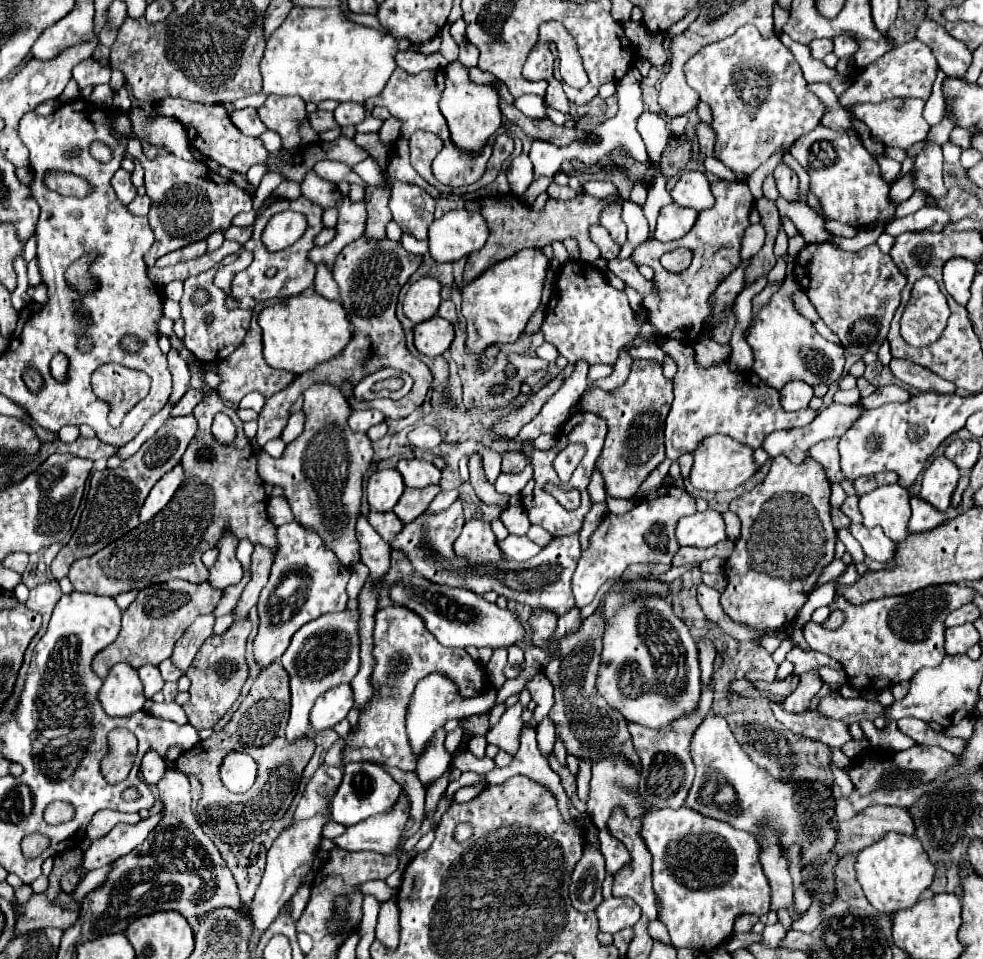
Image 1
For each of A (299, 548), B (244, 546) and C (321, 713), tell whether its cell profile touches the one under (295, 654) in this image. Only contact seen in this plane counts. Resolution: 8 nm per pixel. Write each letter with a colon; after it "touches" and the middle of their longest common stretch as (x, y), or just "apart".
A: touches (304, 625)
B: apart
C: touches (319, 697)

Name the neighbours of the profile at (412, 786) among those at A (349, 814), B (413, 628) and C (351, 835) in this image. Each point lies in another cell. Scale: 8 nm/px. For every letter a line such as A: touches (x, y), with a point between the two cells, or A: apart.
A: touches (394, 779)
B: touches (399, 767)
C: touches (407, 805)

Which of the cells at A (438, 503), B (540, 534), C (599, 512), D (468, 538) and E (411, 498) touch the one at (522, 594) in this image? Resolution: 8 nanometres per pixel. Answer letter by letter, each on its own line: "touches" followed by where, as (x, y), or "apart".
A: touches (444, 509)
B: touches (548, 543)
C: touches (579, 541)
D: touches (463, 557)
E: touches (415, 518)

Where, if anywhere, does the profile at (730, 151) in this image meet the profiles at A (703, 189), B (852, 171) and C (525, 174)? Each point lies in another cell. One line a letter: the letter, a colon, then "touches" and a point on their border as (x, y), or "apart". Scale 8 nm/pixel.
A: apart
B: touches (804, 134)
C: apart

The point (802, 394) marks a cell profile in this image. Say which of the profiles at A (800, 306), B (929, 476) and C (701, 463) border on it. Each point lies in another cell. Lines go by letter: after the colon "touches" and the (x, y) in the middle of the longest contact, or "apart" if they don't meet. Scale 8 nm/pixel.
A: apart
B: apart
C: apart

